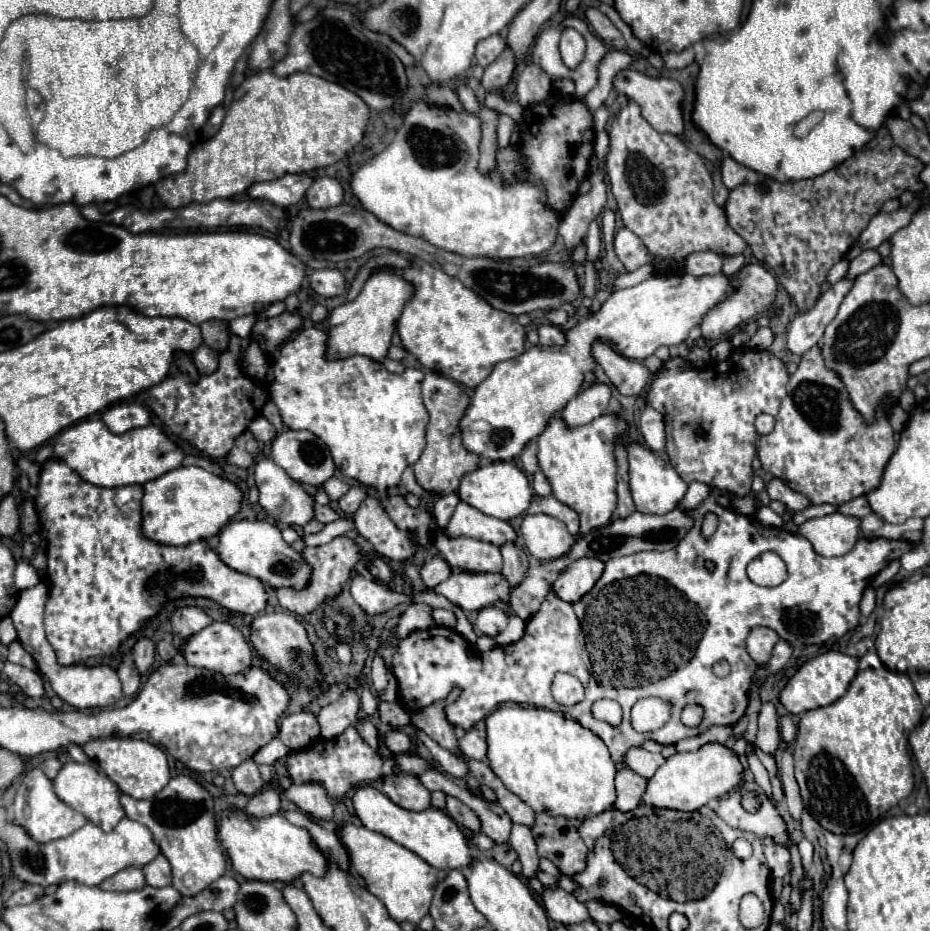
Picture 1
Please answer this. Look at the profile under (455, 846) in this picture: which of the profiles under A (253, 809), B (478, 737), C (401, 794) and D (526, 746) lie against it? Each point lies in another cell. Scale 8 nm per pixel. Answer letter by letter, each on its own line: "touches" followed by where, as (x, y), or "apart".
A: apart
B: apart
C: touches (401, 806)
D: apart

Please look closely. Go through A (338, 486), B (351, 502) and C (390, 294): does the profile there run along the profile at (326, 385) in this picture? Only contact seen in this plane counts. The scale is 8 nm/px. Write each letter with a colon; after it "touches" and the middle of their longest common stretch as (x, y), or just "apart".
A: touches (344, 477)
B: touches (361, 485)
C: touches (346, 358)

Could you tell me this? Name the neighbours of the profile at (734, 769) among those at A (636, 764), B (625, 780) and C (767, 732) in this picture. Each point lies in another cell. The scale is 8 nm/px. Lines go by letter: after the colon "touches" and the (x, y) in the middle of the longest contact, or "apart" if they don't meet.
A: touches (656, 770)
B: touches (645, 790)
C: apart

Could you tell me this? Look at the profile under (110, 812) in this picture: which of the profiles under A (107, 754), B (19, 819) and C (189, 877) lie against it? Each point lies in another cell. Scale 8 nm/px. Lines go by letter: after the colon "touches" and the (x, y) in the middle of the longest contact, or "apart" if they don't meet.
A: touches (108, 777)
B: touches (67, 804)
C: touches (122, 805)

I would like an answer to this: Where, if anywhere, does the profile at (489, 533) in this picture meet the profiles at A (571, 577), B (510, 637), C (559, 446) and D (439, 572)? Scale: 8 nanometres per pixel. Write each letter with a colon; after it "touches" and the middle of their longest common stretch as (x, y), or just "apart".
A: apart
B: apart
C: apart
D: apart

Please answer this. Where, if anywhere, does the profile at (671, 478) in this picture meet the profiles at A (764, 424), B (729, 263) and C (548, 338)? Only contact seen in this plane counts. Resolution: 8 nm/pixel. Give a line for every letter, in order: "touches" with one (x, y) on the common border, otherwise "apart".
A: apart
B: apart
C: apart

